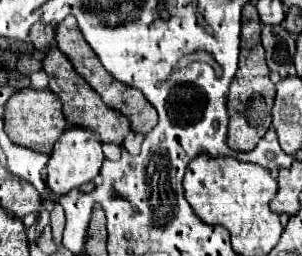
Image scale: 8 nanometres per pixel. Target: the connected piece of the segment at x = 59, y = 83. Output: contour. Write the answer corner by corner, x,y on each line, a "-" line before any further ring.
51,47
47,51
47,55
43,59
43,71
49,75
49,89
63,103
63,113
65,113
67,123
95,131
103,143
117,143
117,145
123,143
125,135
131,131
129,119
125,115
121,115
119,111
113,111
111,107
107,107
103,103
103,99
99,97
99,93
95,93
91,89
91,85
87,85
83,81
83,77
73,69
73,65
67,61
67,57
57,47

